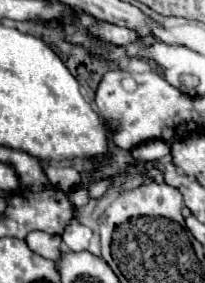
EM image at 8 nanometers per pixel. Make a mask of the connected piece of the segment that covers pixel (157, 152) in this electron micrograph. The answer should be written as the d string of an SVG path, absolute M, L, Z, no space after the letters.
M158 140L158 142L144 142L142 146L136 146L130 154L136 160L150 162L150 160L158 160L162 156L168 156L170 154L170 146L166 142L162 142L162 140Z

